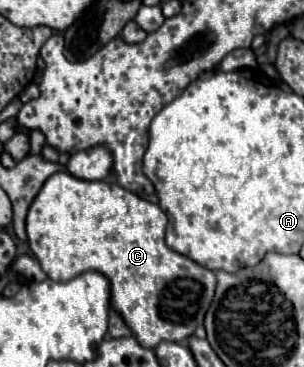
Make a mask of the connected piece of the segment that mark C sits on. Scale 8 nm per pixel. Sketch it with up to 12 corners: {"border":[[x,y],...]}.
{"border":[[48,177],[26,217],[42,271],[90,269],[152,349],[204,321],[214,271],[116,183]]}

